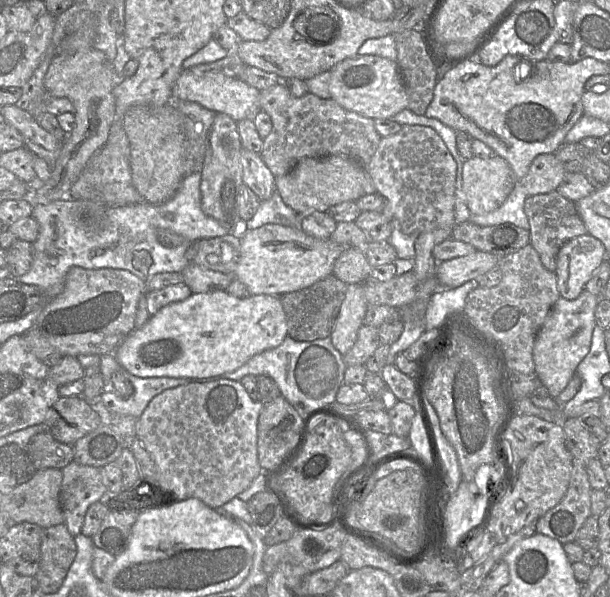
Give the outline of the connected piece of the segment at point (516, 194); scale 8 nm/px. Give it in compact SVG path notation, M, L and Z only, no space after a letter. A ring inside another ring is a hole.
M518 182L506 201L497 209L485 214L471 214L469 221L479 226L493 226L512 223L525 230L530 229L528 218L524 212L524 203L528 197L522 182Z

